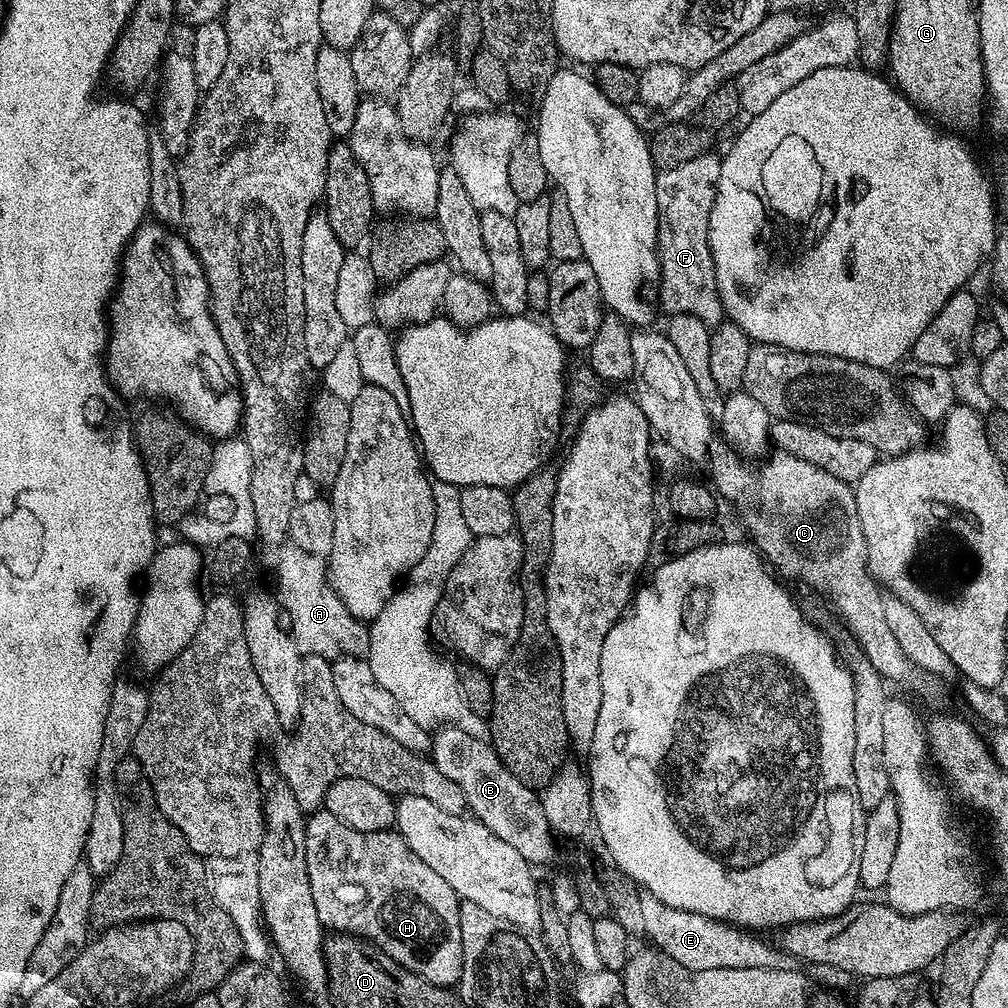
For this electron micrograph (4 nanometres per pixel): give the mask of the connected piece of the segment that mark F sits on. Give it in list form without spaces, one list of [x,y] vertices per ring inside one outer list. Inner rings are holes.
[[[715,151],[702,154],[698,158],[690,158],[690,162],[682,162],[673,168],[662,168],[656,174],[656,197],[658,198],[658,238],[656,239],[656,252],[660,255],[660,286],[658,289],[658,304],[665,308],[665,313],[690,314],[694,318],[698,318],[698,322],[702,322],[709,330],[725,323],[726,317],[724,307],[720,301],[720,291],[718,290],[718,282],[716,281],[716,267],[714,266],[714,258],[710,250],[710,242],[708,241],[708,219],[710,218],[710,210],[714,206],[714,198],[716,197],[716,187],[718,186],[718,178],[720,177],[720,161],[721,157]]]

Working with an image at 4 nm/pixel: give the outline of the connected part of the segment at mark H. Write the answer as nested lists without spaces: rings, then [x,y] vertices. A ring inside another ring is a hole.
[[[317,810],[311,813],[307,817],[304,829],[306,830],[306,870],[310,874],[310,890],[314,894],[314,910],[318,910],[320,923],[337,933],[358,936],[361,940],[368,941],[373,948],[380,949],[390,958],[394,958],[394,962],[398,962],[414,974],[423,976],[431,984],[455,985],[464,969],[462,930],[460,929],[460,906],[462,901],[450,886],[450,882],[446,882],[441,875],[436,874],[434,870],[430,870],[430,866],[426,862],[422,862],[422,858],[418,858],[418,854],[414,854],[414,850],[410,850],[408,843],[395,830],[386,832],[354,830],[350,826],[346,826],[346,822],[334,818],[334,814],[330,814],[326,810]]]

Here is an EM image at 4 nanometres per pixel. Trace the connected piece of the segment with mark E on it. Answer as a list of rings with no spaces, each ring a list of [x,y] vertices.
[[[645,892],[640,894],[640,900],[647,939],[687,969],[697,972],[718,969],[796,970],[799,967],[798,958],[777,945],[769,946],[756,937],[759,935],[752,935],[747,929],[740,929],[722,920],[706,918],[690,911],[678,910]]]

